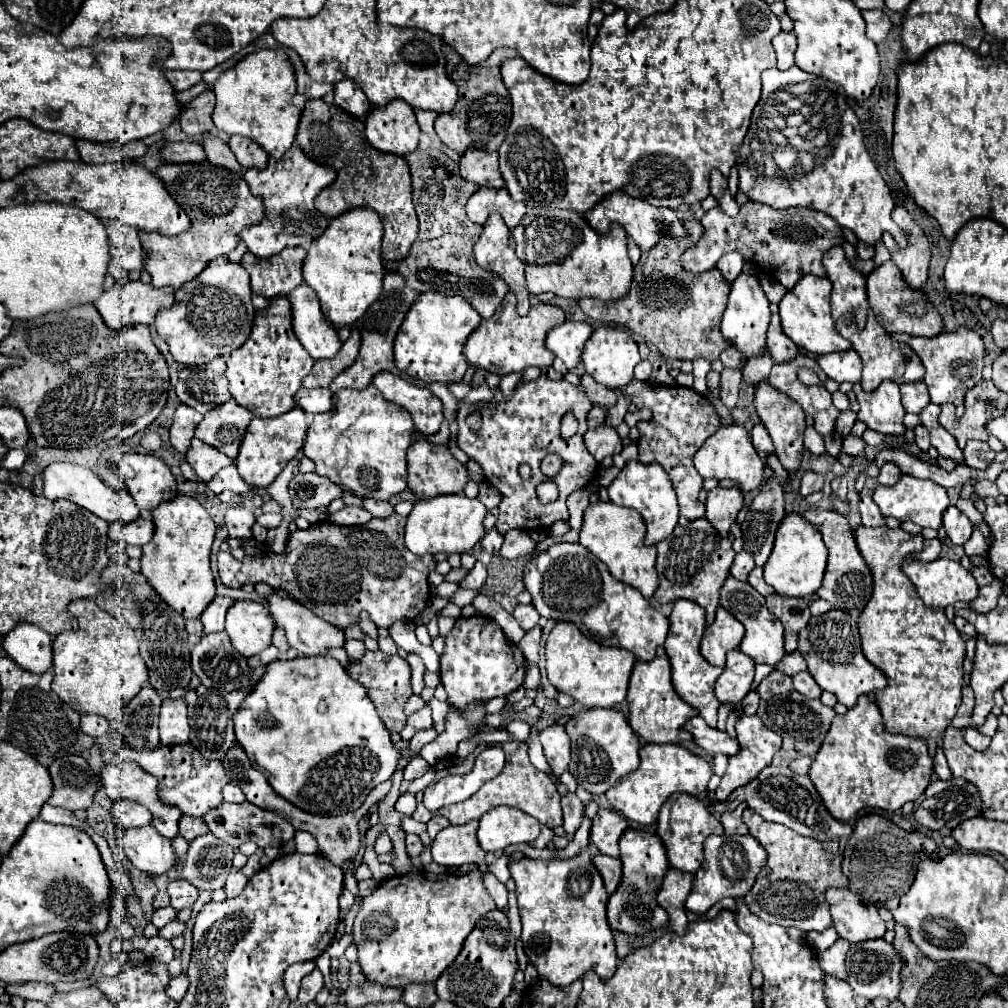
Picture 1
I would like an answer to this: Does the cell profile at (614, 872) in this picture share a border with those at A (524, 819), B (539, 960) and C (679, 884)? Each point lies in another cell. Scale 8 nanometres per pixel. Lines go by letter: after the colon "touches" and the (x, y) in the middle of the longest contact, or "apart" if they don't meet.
A: apart
B: touches (599, 874)
C: apart

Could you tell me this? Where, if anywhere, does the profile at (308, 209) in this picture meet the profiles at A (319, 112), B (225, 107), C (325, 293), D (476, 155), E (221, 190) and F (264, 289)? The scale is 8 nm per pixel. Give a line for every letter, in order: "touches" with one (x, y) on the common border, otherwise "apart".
A: touches (326, 186)
B: touches (282, 155)
C: touches (319, 235)
D: apart
E: touches (253, 196)
F: touches (275, 254)

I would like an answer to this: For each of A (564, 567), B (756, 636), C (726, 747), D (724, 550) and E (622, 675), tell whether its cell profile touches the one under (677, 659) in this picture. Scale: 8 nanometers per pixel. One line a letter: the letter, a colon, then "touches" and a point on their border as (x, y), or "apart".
A: touches (667, 633)
B: apart
C: touches (706, 722)
D: touches (697, 606)
E: apart

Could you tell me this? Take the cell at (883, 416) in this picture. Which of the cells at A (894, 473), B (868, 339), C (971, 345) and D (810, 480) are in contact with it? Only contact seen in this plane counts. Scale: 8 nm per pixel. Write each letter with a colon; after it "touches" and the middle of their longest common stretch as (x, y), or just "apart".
A: apart
B: touches (877, 387)
C: apart
D: apart

